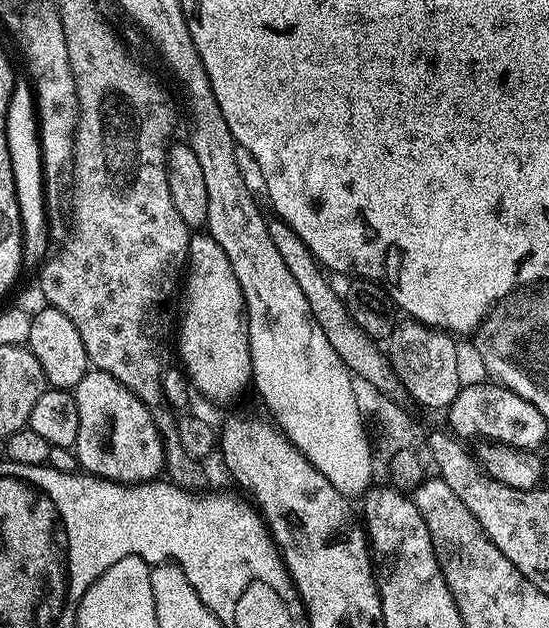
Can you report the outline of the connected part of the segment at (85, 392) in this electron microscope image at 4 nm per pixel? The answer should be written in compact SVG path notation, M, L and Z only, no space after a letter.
M88 369L79 383L73 389L75 403L77 404L77 440L73 447L73 454L79 457L79 462L84 471L94 474L96 478L107 478L110 482L134 484L136 482L150 482L158 479L164 473L163 440L159 428L151 419L151 411L147 405L125 384L113 380L109 372Z

